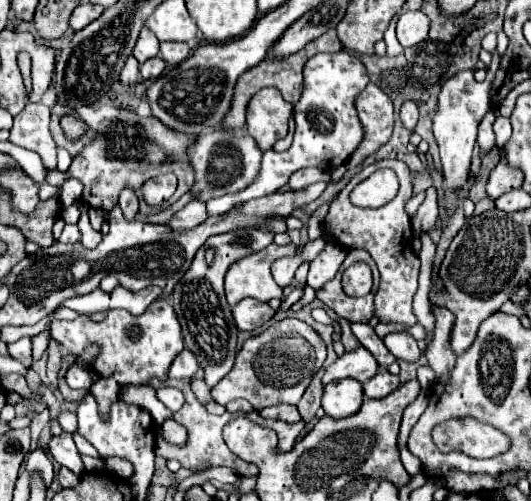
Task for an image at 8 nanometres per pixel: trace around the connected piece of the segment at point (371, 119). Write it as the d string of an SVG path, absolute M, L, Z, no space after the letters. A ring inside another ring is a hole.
M368 83L364 91L354 101L358 109L358 117L366 129L366 141L362 141L362 149L350 157L346 169L358 167L368 155L380 149L392 135L394 129L394 105L392 99L386 97L374 83Z

